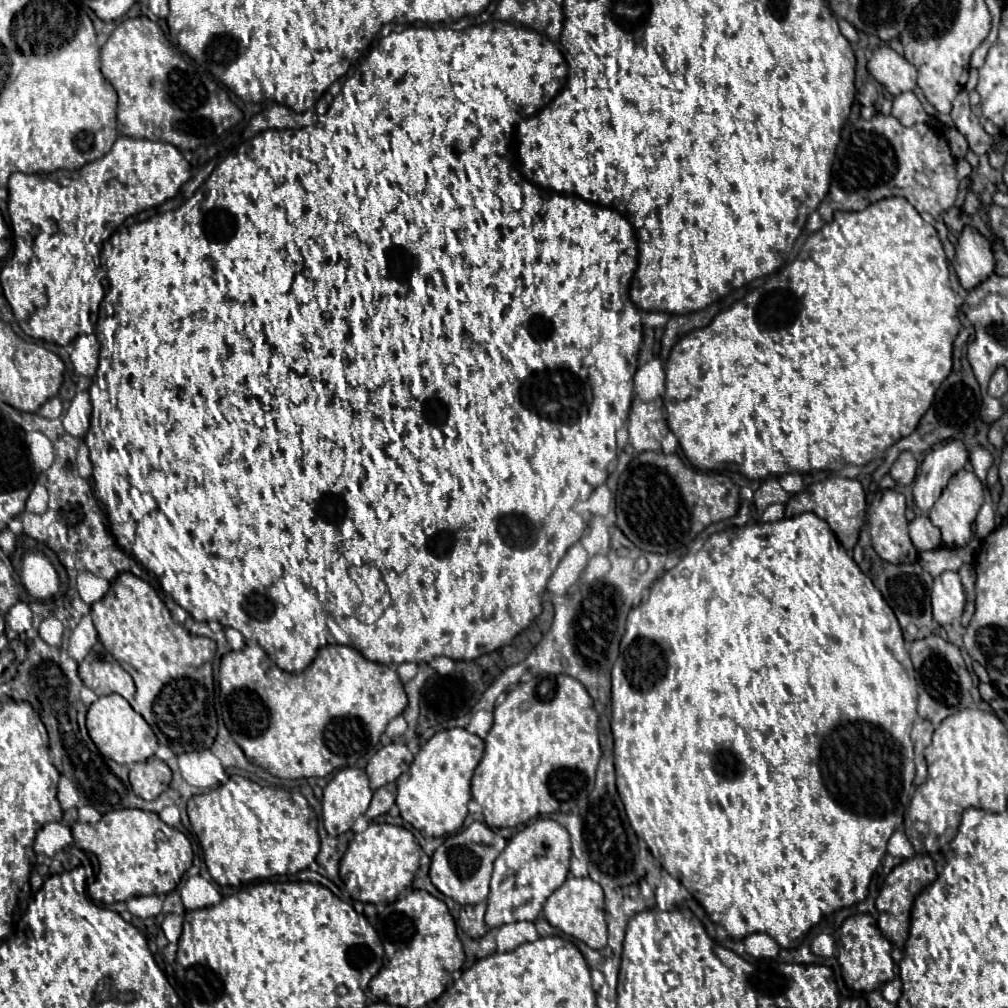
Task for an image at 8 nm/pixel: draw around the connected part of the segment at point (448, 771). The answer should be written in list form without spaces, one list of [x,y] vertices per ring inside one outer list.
[[[451,728],[437,732],[431,740],[427,740],[421,750],[417,752],[415,760],[411,762],[409,772],[399,776],[397,780],[397,806],[401,810],[401,818],[409,822],[413,828],[429,834],[429,836],[445,836],[453,834],[463,826],[463,820],[467,816],[467,802],[471,800],[471,776],[475,766],[479,764],[483,756],[483,740],[465,728]]]

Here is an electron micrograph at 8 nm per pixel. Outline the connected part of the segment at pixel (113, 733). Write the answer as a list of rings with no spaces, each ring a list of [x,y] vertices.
[[[109,694],[101,696],[97,702],[89,706],[87,712],[87,730],[95,746],[105,759],[111,759],[117,764],[135,764],[151,758],[159,746],[151,726],[145,722],[141,714],[137,714],[131,704],[119,696],[119,694]]]

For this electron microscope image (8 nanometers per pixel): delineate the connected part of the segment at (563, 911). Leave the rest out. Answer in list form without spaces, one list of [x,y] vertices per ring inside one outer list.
[[[567,876],[561,888],[557,888],[545,902],[543,914],[551,926],[563,930],[565,934],[583,940],[589,948],[601,950],[607,946],[607,924],[605,924],[605,900],[603,888],[591,878]]]

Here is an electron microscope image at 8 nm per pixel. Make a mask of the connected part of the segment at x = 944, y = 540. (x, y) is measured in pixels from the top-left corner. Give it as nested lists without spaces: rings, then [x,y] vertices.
[[[959,470],[943,490],[941,498],[929,510],[929,520],[941,530],[941,546],[943,548],[961,548],[971,538],[971,524],[977,516],[977,510],[983,504],[983,484],[979,478],[969,470]]]

